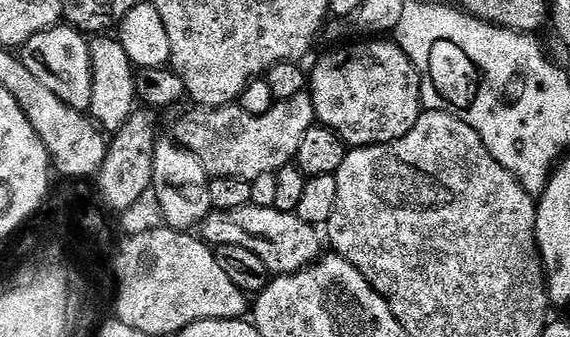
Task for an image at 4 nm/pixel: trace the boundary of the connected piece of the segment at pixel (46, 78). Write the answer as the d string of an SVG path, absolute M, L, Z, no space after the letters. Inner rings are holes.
M59 25L36 33L20 48L20 58L46 88L52 89L60 101L72 109L89 112L92 101L92 61L90 43L83 32L69 26Z

